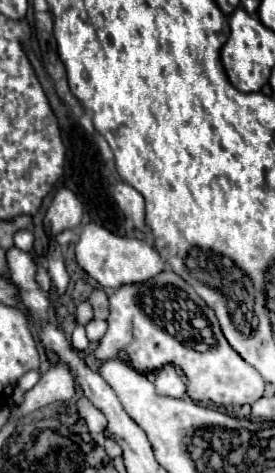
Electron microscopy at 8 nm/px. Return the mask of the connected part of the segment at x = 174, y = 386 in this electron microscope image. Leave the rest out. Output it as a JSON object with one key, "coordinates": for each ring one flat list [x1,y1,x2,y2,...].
{"coordinates":[[172,364,162,366,156,372,156,392,162,396,172,396,172,398,182,398,186,394,186,384,182,382,182,378,176,374]]}

